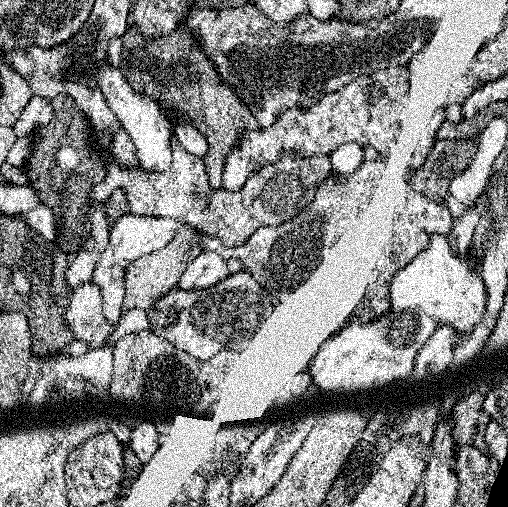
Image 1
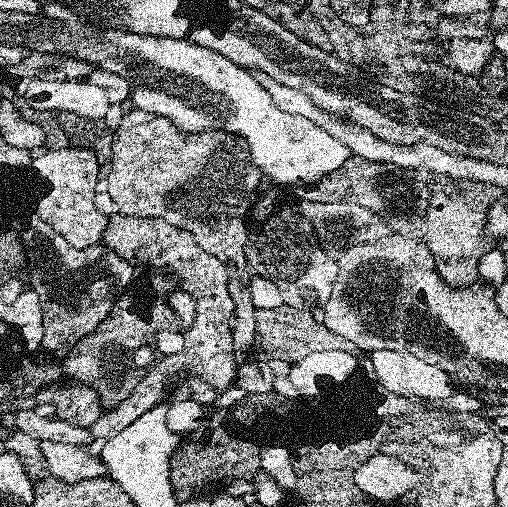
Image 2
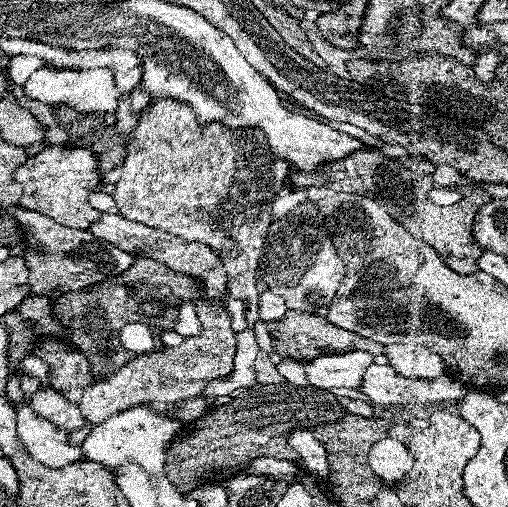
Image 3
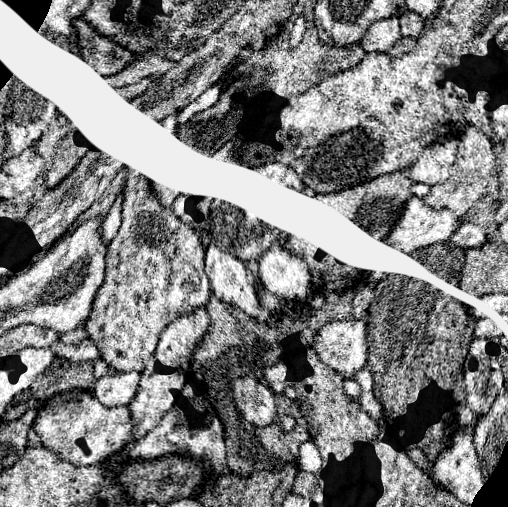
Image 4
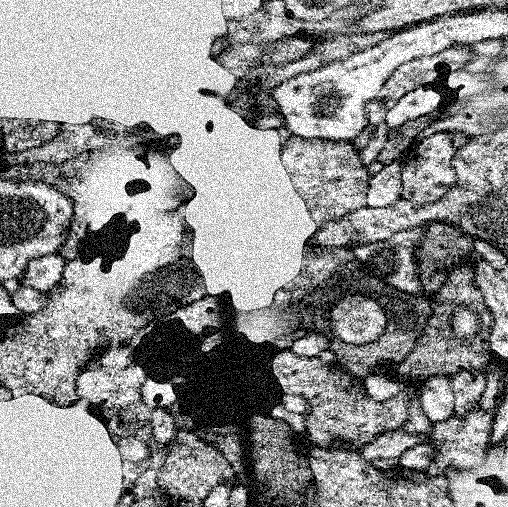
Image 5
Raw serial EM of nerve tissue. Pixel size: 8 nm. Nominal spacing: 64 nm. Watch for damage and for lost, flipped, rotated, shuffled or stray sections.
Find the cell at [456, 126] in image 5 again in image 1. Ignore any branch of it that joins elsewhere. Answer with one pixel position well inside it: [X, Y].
[506, 86]

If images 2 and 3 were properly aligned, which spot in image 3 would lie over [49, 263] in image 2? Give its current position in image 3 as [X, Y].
[34, 238]

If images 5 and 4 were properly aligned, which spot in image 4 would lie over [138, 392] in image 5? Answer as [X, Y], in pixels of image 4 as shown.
[460, 204]

